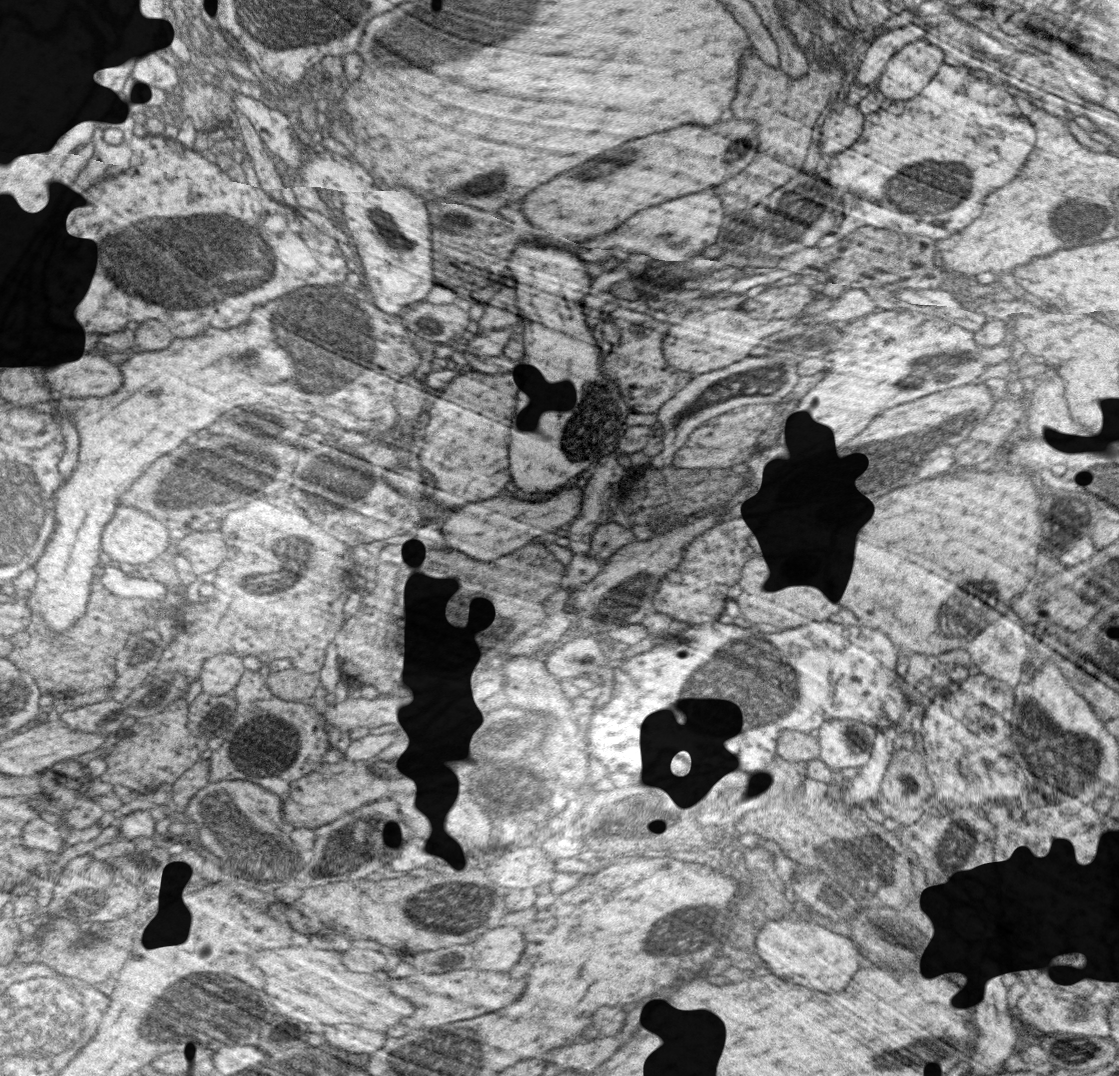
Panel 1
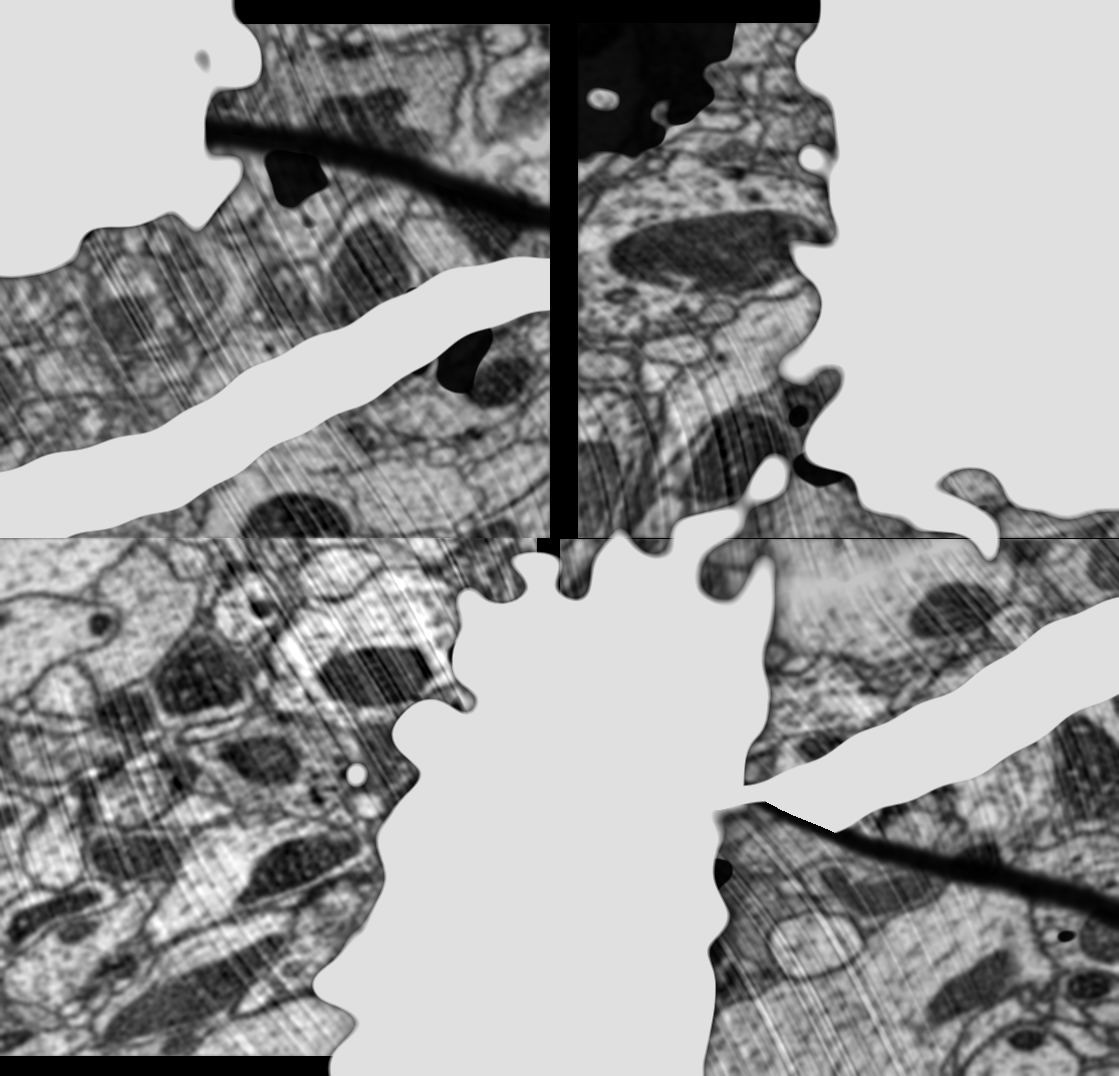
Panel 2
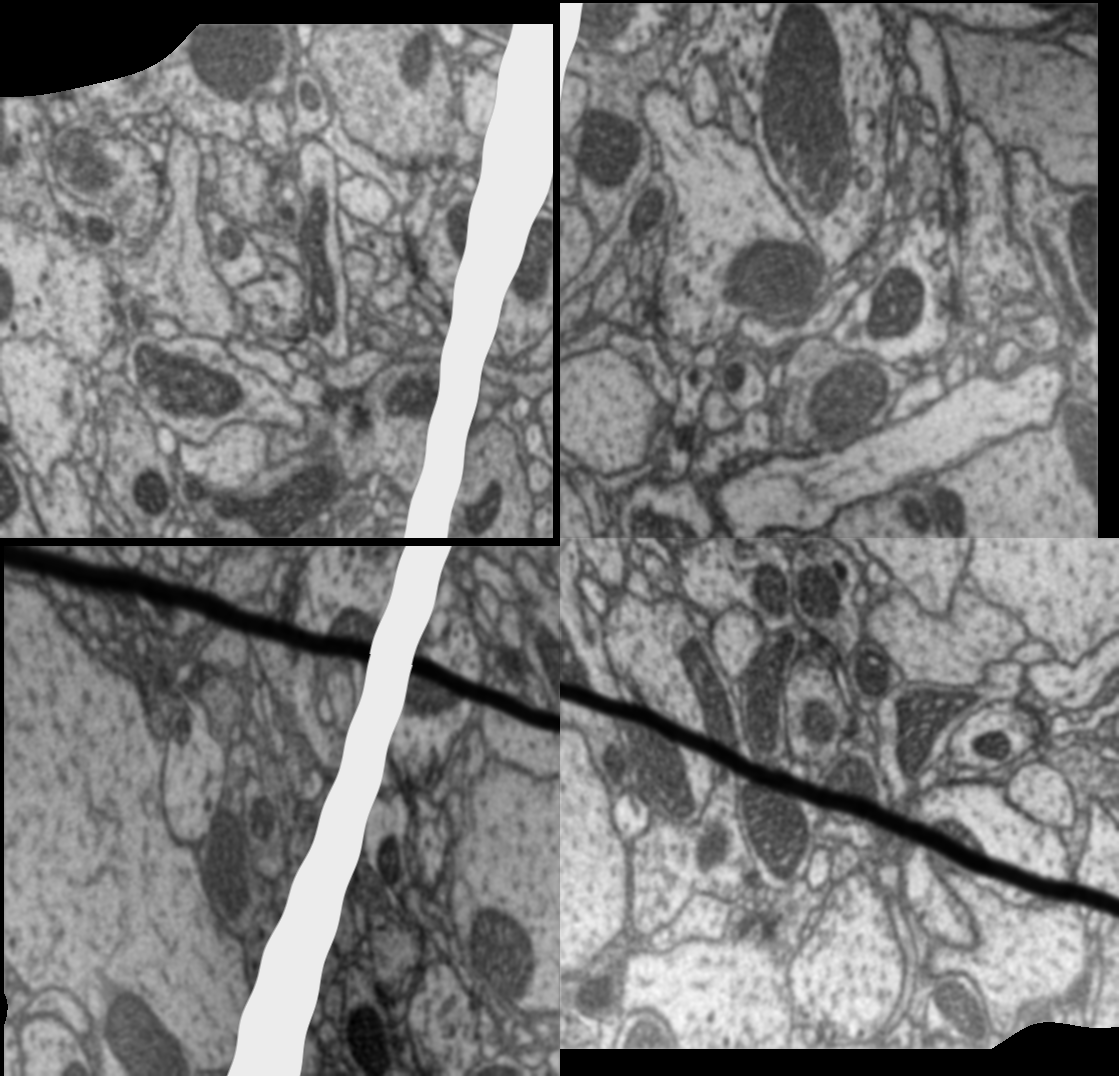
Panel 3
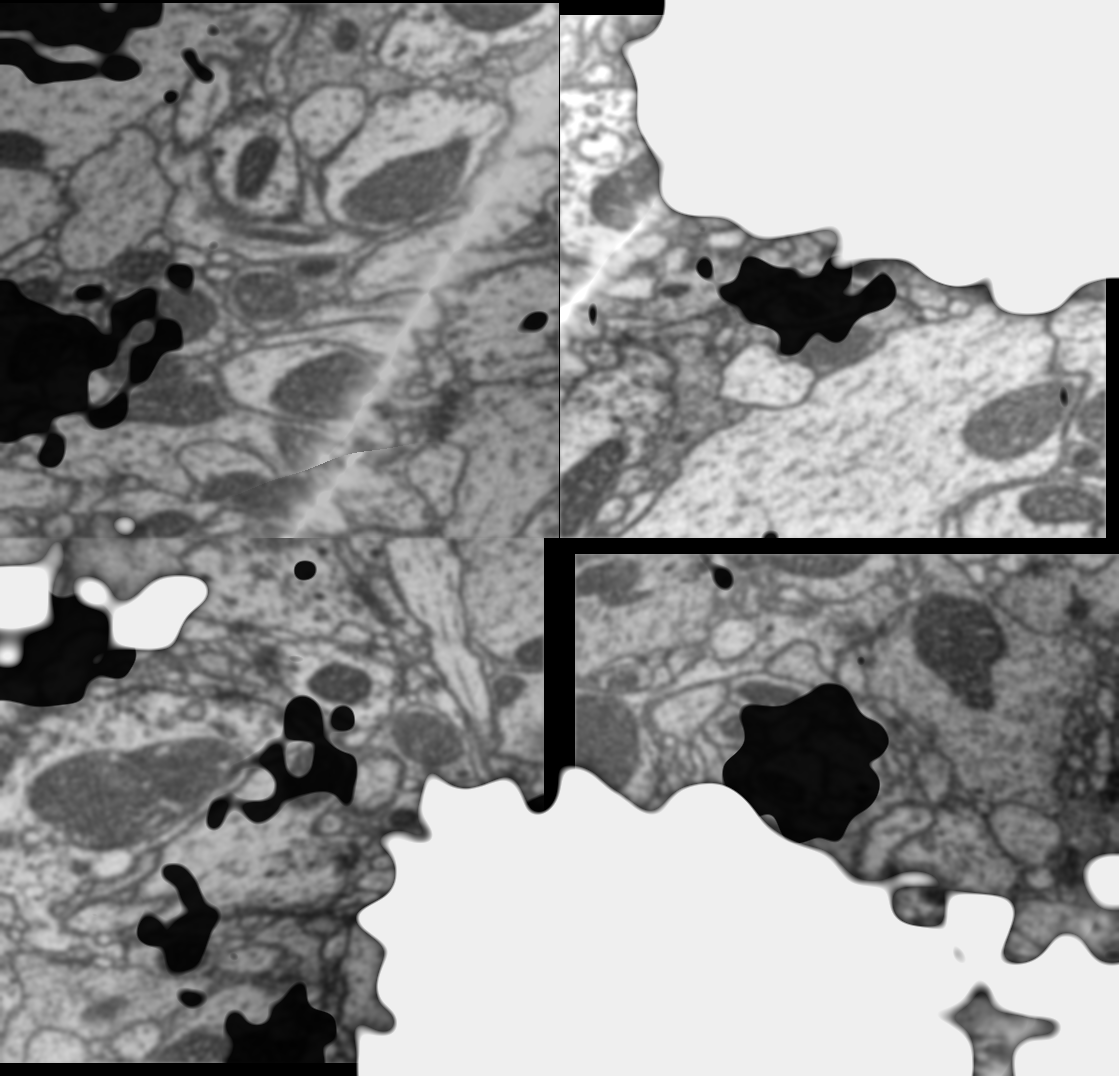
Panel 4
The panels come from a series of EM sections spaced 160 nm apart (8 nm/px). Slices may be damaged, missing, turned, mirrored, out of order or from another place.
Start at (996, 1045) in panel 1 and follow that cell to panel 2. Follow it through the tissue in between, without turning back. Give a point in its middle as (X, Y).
(994, 1020)

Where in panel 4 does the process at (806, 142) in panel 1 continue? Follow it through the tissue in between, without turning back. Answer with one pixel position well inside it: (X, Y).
(122, 202)

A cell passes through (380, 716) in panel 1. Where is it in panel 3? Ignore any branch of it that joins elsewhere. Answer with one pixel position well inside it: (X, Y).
(315, 236)

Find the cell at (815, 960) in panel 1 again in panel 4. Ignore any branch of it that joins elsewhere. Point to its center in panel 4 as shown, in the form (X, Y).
(757, 376)

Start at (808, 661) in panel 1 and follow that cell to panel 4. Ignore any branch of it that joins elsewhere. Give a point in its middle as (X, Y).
(590, 212)

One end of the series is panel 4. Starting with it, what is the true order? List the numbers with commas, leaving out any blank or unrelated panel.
4, 3, 2, 1

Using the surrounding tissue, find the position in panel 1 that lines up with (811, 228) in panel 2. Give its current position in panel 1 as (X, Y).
(266, 237)

